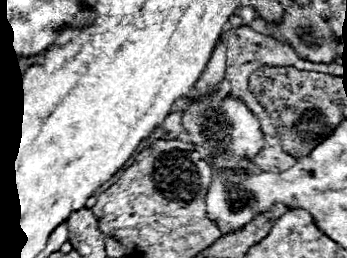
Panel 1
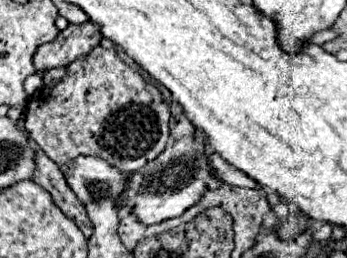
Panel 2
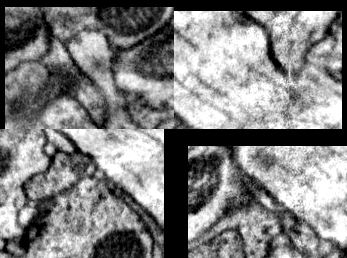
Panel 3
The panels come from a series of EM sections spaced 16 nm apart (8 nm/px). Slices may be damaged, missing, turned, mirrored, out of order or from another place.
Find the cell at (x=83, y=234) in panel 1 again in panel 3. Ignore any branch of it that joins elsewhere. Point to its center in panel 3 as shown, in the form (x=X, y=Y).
(x=67, y=169)

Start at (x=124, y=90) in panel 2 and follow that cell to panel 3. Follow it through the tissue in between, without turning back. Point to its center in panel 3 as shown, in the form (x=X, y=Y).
(x=86, y=239)

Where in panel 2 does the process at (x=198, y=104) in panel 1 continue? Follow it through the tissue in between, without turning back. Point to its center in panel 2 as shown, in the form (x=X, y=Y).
(x=175, y=180)

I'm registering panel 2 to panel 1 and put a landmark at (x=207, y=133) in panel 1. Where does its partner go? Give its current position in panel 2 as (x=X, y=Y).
(x=170, y=167)

